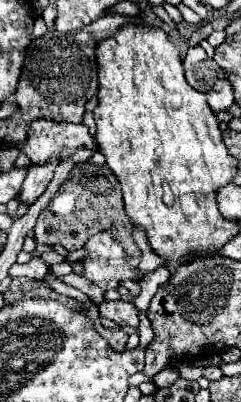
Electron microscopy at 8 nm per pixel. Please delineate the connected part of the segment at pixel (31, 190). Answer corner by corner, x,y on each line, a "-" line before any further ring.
57,157
49,159
45,165
31,163
29,165
29,171
27,171
27,177
23,181
23,189
21,189
21,199
19,201
31,205
47,189
47,185
51,183
57,165
59,165
59,159

